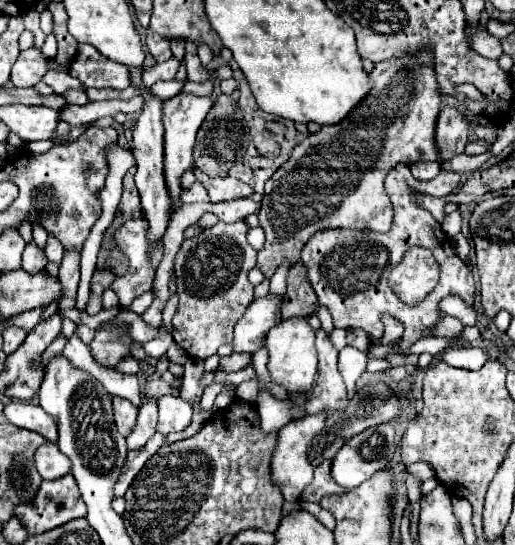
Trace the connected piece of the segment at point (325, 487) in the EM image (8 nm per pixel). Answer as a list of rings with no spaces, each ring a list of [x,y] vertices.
[[[330,460],[322,462],[316,470],[314,470],[314,480],[304,488],[300,500],[310,500],[310,502],[320,502],[322,496],[326,494],[342,494],[346,492],[344,488],[340,488],[332,478],[330,478]]]

